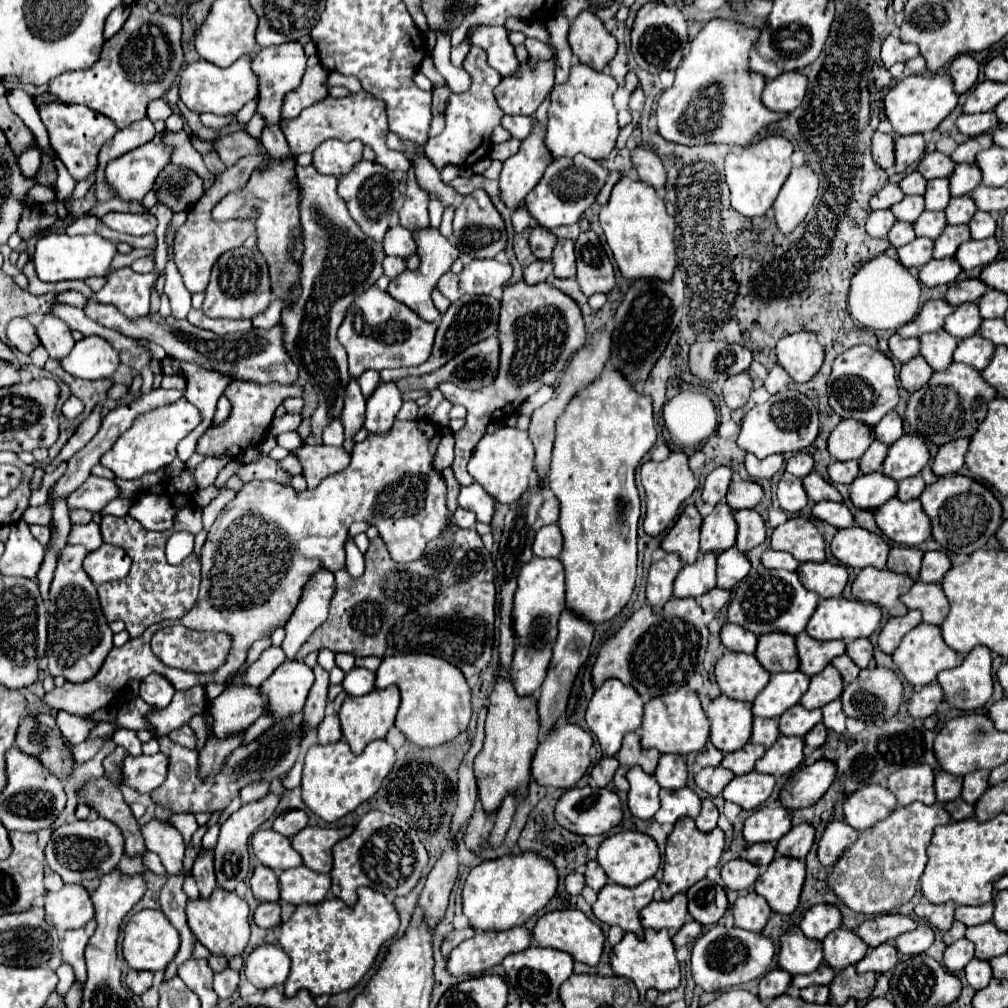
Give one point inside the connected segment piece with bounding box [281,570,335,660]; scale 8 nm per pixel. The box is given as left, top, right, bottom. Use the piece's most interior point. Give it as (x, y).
(311, 612)

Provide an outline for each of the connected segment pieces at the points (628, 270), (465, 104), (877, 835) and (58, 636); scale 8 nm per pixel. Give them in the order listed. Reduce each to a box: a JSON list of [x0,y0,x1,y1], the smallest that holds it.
[[599,176,678,280],[425,48,503,170],[827,802,951,916],[47,546,113,682]]

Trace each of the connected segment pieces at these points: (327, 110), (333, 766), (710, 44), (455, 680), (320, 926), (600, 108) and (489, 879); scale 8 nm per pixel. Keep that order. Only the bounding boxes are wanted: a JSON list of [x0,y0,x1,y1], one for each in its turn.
[[281,90,409,172],[303,740,395,822],[657,18,787,146],[375,654,471,748],[279,888,399,998],[545,64,619,160],[463,852,557,932]]

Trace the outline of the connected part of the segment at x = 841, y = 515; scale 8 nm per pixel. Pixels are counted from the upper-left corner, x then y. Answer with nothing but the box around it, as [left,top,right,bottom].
[811,502,853,528]

